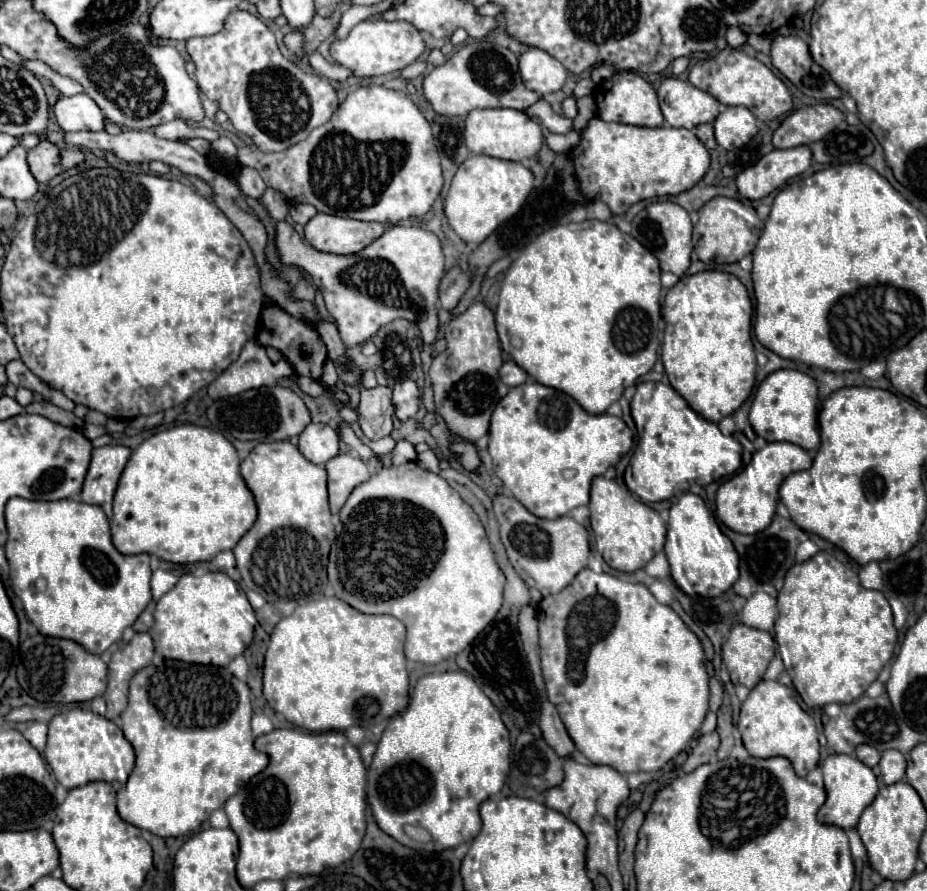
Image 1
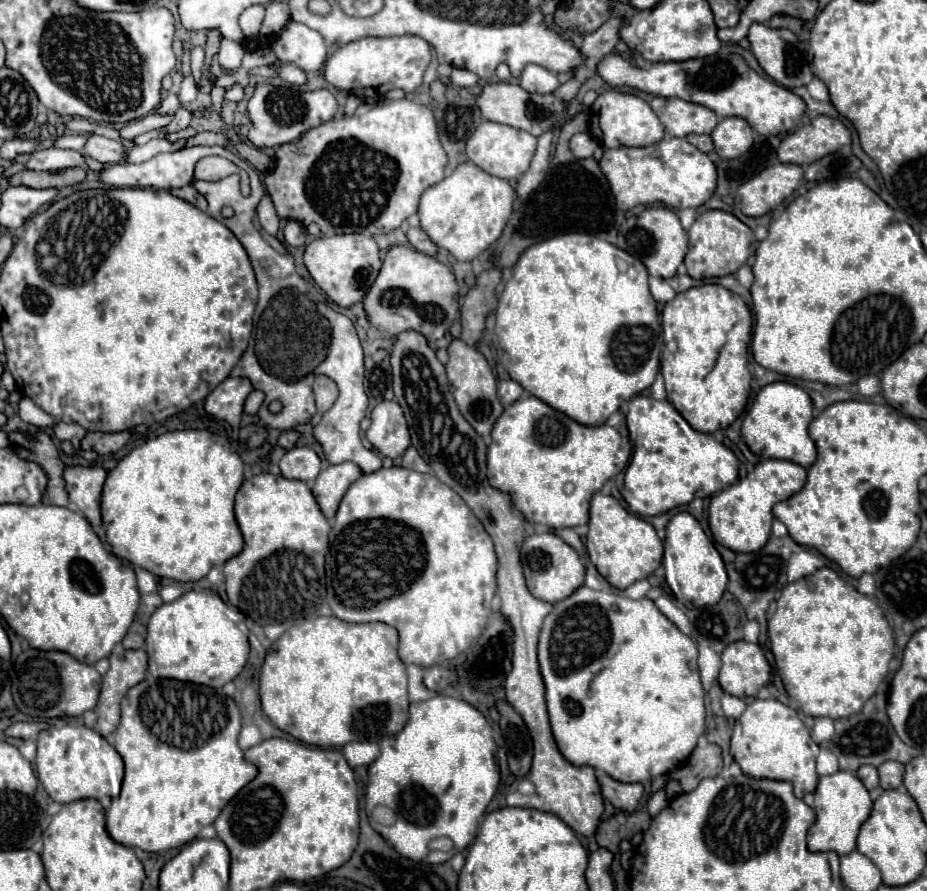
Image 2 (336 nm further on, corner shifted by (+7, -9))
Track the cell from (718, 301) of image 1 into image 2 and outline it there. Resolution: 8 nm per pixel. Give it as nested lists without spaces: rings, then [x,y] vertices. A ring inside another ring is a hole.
[[[706,283],[677,294],[661,311],[661,326],[665,348],[661,360],[661,374],[665,378],[667,400],[681,412],[691,428],[713,434],[737,420],[745,411],[750,397],[751,374],[747,368],[749,340],[753,318],[741,296],[723,288],[721,284]]]

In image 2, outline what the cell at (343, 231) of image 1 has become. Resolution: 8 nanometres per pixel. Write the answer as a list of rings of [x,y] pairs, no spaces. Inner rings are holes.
[[[341,234],[341,236],[323,236],[313,240],[305,248],[305,266],[311,274],[311,278],[317,282],[317,286],[331,298],[335,304],[349,308],[355,304],[361,304],[367,290],[375,282],[381,260],[379,260],[379,246],[373,238],[363,234]]]

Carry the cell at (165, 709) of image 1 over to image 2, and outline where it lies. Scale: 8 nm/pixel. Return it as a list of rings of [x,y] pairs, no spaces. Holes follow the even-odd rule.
[[[143,680],[121,700],[121,724],[115,730],[115,750],[125,764],[119,798],[107,812],[109,836],[145,852],[165,852],[197,838],[203,826],[213,824],[225,804],[257,776],[257,768],[243,758],[237,744],[241,712],[221,690],[179,680]]]

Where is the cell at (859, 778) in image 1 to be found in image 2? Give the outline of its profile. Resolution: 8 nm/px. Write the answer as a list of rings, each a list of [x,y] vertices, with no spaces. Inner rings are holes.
[[[839,770],[831,776],[821,776],[819,786],[815,790],[815,804],[813,804],[817,820],[809,828],[807,848],[811,852],[829,852],[831,850],[831,852],[837,852],[839,856],[853,852],[859,828],[869,818],[871,808],[873,808],[873,802],[869,798],[867,788],[861,784],[861,780],[853,772]]]

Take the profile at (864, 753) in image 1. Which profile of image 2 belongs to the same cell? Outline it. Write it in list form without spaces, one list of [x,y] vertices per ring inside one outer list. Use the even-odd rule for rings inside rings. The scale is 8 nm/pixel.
[[[865,766],[865,768],[859,768],[859,770],[857,770],[857,776],[861,778],[861,782],[865,784],[865,788],[867,788],[867,790],[873,790],[873,788],[879,784],[877,768],[873,768],[873,766]]]

